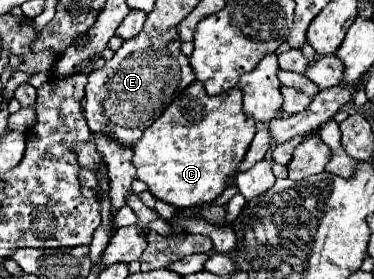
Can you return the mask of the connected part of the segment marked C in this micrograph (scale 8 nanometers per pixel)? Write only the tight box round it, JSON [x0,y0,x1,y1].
[133,81,255,209]

